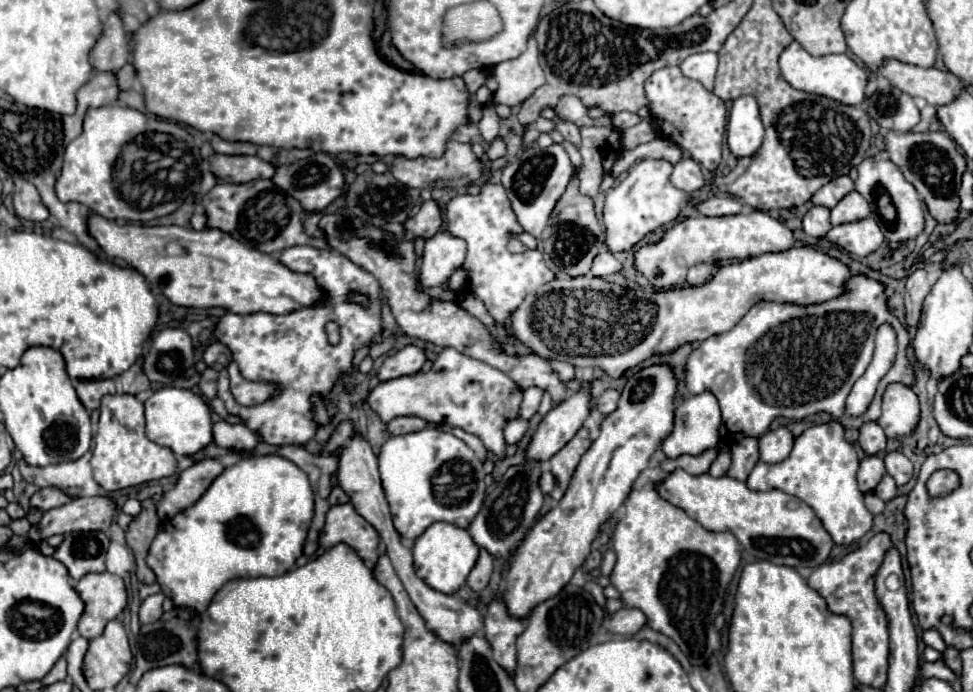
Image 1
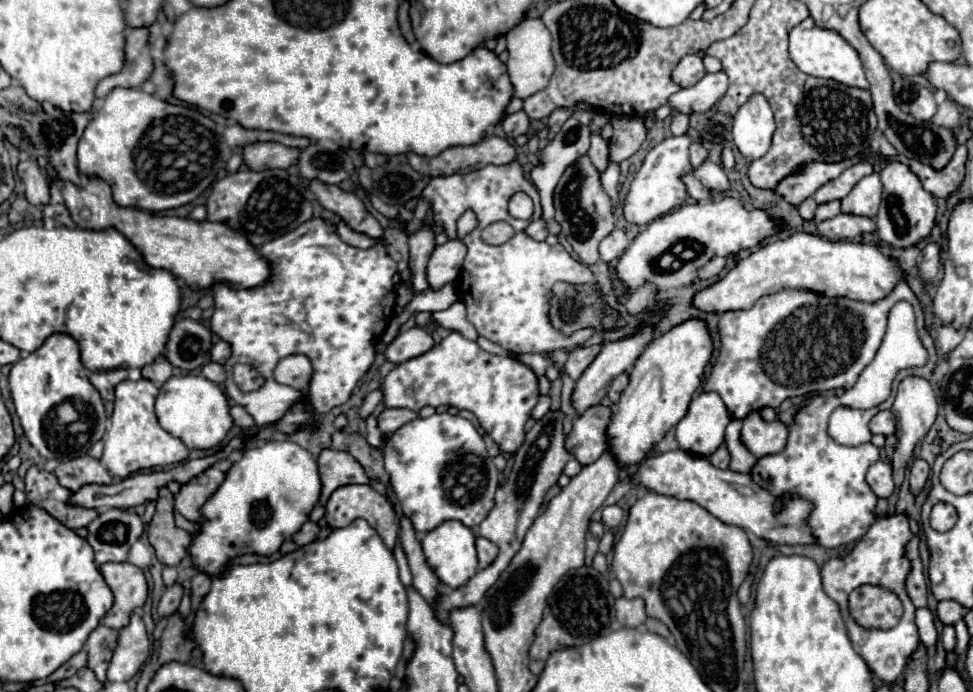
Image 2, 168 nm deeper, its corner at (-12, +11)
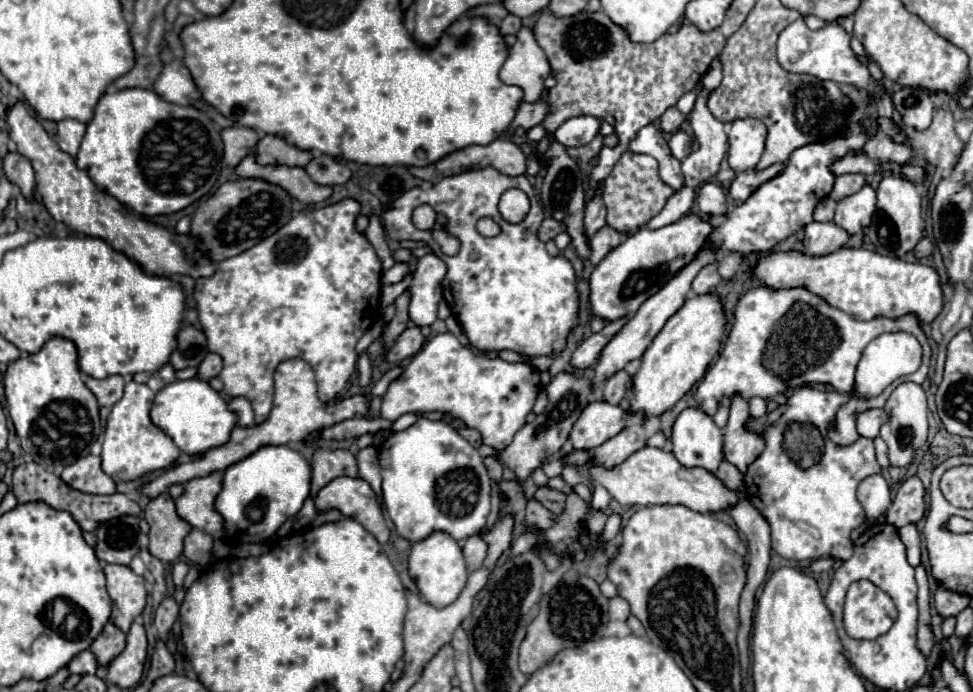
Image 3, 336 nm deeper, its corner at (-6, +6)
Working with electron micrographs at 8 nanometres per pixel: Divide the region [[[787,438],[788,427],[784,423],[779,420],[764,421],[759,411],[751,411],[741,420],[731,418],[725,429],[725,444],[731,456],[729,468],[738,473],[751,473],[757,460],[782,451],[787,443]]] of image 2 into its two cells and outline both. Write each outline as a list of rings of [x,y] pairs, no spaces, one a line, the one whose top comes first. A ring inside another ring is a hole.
[[[751,411],[741,421],[740,441],[757,460],[784,449],[788,427],[781,421],[764,421],[759,411]]]
[[[731,418],[725,429],[725,444],[731,456],[729,468],[738,473],[749,474],[757,459],[740,441],[741,424],[740,419]]]

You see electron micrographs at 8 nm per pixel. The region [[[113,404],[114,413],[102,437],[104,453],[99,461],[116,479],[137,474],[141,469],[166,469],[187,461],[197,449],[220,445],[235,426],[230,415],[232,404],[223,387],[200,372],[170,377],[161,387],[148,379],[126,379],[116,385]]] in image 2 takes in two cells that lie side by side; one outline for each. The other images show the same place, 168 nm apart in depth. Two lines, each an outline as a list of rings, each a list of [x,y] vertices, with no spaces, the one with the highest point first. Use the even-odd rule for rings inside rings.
[[[200,372],[183,373],[170,377],[159,387],[155,401],[155,414],[165,431],[180,439],[189,451],[212,449],[220,445],[235,426],[230,415],[232,404],[224,393],[223,387],[213,383]]]
[[[126,379],[116,385],[114,399],[114,413],[108,419],[106,432],[102,437],[104,449],[102,458],[108,472],[116,479],[129,477],[137,474],[141,469],[151,467],[171,467],[180,462],[187,461],[191,457],[191,451],[184,443],[165,431],[158,423],[155,414],[155,401],[159,387],[148,379],[133,381]]]

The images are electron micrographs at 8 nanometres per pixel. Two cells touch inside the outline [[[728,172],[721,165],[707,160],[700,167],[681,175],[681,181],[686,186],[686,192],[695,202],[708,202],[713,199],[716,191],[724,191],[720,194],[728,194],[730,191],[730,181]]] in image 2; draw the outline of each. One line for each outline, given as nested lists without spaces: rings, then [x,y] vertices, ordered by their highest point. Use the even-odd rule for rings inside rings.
[[[707,160],[692,172],[693,175],[696,176],[696,179],[698,179],[706,189],[709,189],[712,194],[716,194],[716,191],[724,191],[720,194],[730,193],[730,191],[728,191],[728,189],[730,189],[730,181],[728,181],[728,177],[726,177],[730,175],[721,165]]]
[[[692,171],[681,175],[681,181],[683,181],[684,186],[686,186],[687,194],[689,194],[695,202],[708,202],[713,199],[711,191],[706,189],[706,187],[696,179]]]

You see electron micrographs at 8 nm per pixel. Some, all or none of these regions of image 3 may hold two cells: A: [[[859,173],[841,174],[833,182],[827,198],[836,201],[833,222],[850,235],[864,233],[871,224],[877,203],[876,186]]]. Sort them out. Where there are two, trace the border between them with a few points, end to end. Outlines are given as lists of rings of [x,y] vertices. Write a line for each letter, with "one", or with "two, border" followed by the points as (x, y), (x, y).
A: two, border (868, 182), (864, 183), (853, 194), (847, 195), (836, 203)

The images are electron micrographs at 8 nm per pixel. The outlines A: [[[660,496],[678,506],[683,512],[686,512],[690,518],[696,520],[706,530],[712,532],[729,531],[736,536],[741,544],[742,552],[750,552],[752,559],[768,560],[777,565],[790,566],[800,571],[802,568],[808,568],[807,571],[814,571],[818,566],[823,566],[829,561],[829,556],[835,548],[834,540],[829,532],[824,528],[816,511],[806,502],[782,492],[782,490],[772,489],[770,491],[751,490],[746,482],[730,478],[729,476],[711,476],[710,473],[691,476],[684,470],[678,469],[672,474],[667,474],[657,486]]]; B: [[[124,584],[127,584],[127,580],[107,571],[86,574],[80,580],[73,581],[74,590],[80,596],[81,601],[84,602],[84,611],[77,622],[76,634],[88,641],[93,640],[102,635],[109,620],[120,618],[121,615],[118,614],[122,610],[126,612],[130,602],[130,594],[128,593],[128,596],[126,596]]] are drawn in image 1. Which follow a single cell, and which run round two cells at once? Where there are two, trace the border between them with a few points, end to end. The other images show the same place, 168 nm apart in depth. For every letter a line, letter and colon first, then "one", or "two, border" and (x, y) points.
A: one
B: one

